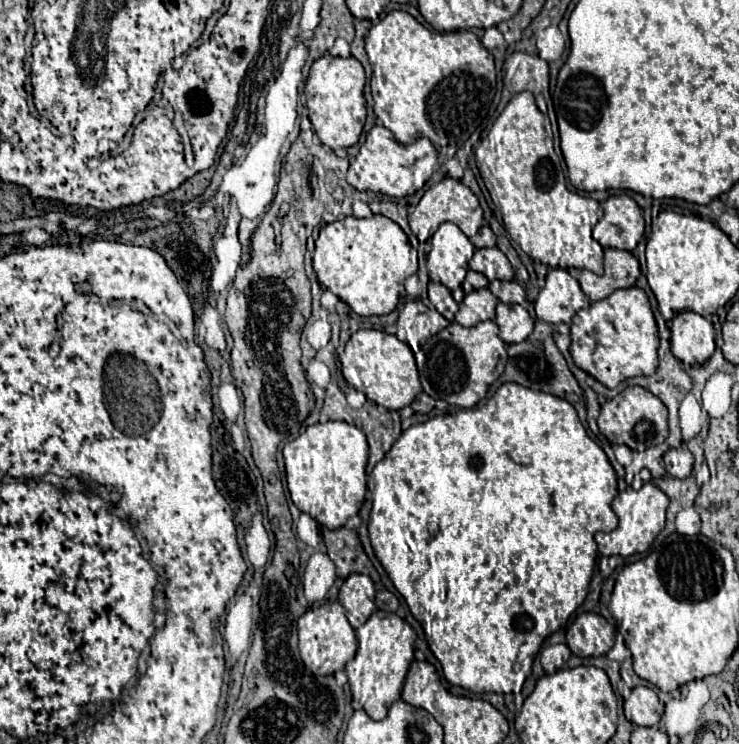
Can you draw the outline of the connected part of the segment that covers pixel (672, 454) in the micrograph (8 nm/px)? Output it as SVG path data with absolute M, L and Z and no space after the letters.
M678 447L672 449L664 455L664 467L666 473L676 477L676 479L686 479L692 473L692 465L694 465L694 457L686 447Z

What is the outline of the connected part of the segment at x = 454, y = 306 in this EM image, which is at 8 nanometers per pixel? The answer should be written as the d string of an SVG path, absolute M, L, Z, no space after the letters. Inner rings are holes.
M430 281L428 283L428 297L440 315L444 315L448 321L454 321L454 315L458 311L458 303L454 301L452 293L444 285Z

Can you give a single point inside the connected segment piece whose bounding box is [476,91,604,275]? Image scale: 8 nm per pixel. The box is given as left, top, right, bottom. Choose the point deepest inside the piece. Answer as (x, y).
(517, 161)

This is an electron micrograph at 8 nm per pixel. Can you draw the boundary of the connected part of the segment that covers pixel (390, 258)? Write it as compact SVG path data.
M372 215L368 219L342 217L320 231L320 237L316 239L316 249L314 249L314 271L318 275L320 285L332 291L334 295L338 295L346 305L350 305L354 313L362 317L388 315L396 309L396 305L407 294L403 285L406 277L418 271L418 252L412 245L408 247L406 233L392 219L384 215Z

